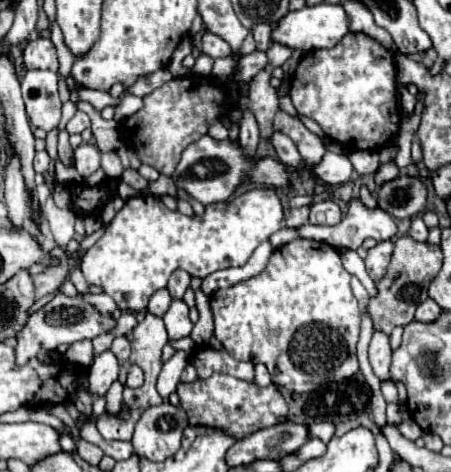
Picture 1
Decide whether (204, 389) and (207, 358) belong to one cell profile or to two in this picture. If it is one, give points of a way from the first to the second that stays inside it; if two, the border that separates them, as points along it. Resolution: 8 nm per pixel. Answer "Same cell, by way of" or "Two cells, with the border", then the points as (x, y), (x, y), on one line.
Two cells, with the border (198, 377), (205, 379), (209, 378), (211, 374), (222, 372), (241, 380), (247, 380), (247, 382), (253, 381)

